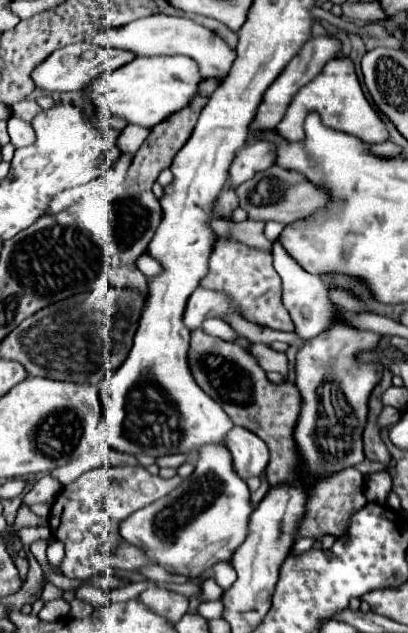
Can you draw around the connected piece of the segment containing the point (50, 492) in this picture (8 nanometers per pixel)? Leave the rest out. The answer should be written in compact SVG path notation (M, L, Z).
M51 475L41 478L34 484L32 490L24 496L22 504L27 506L31 506L37 502L52 504L52 501L54 502L57 494L60 493L62 489L60 483Z

